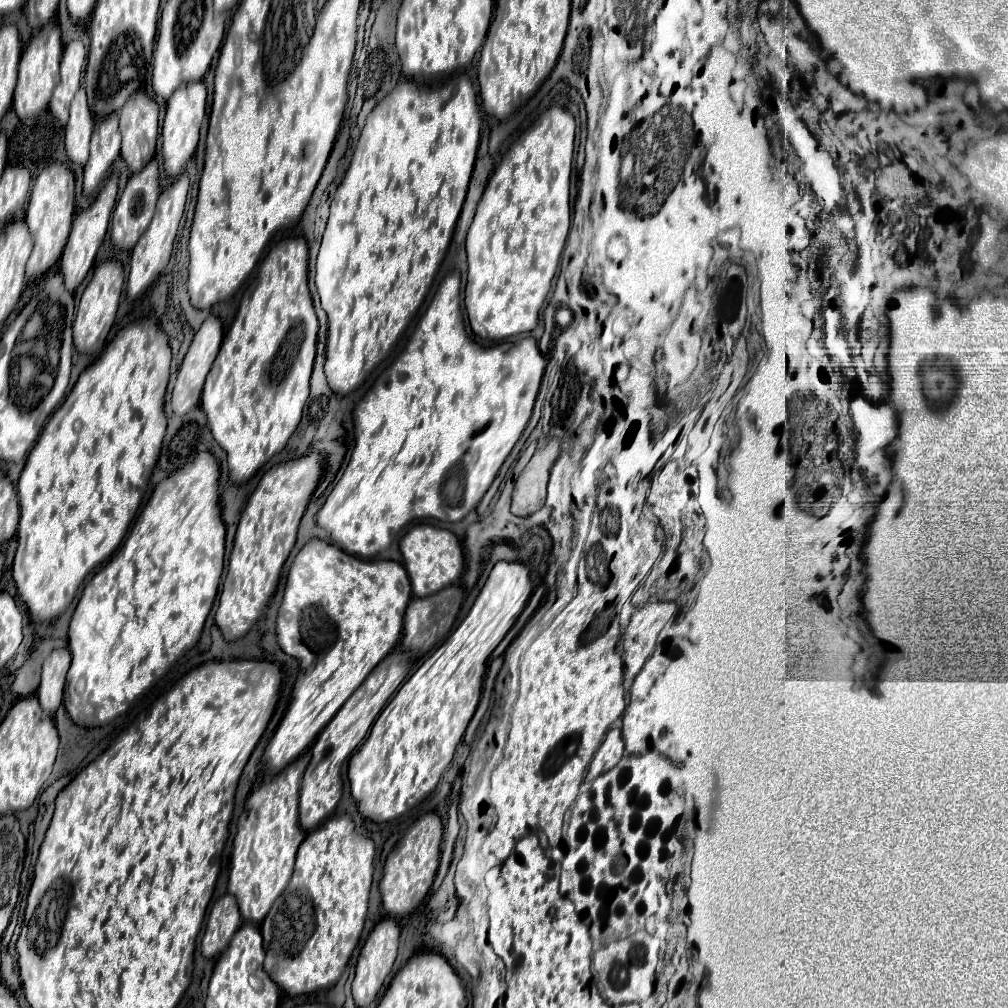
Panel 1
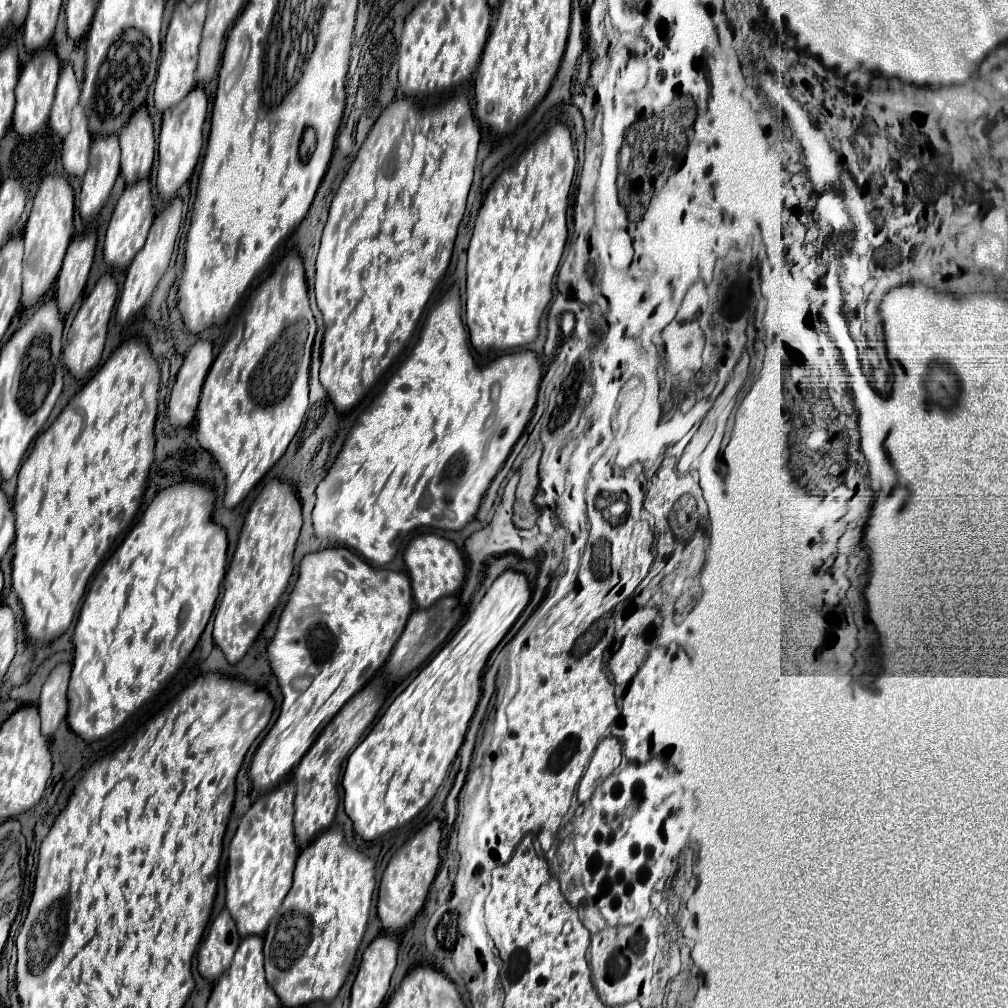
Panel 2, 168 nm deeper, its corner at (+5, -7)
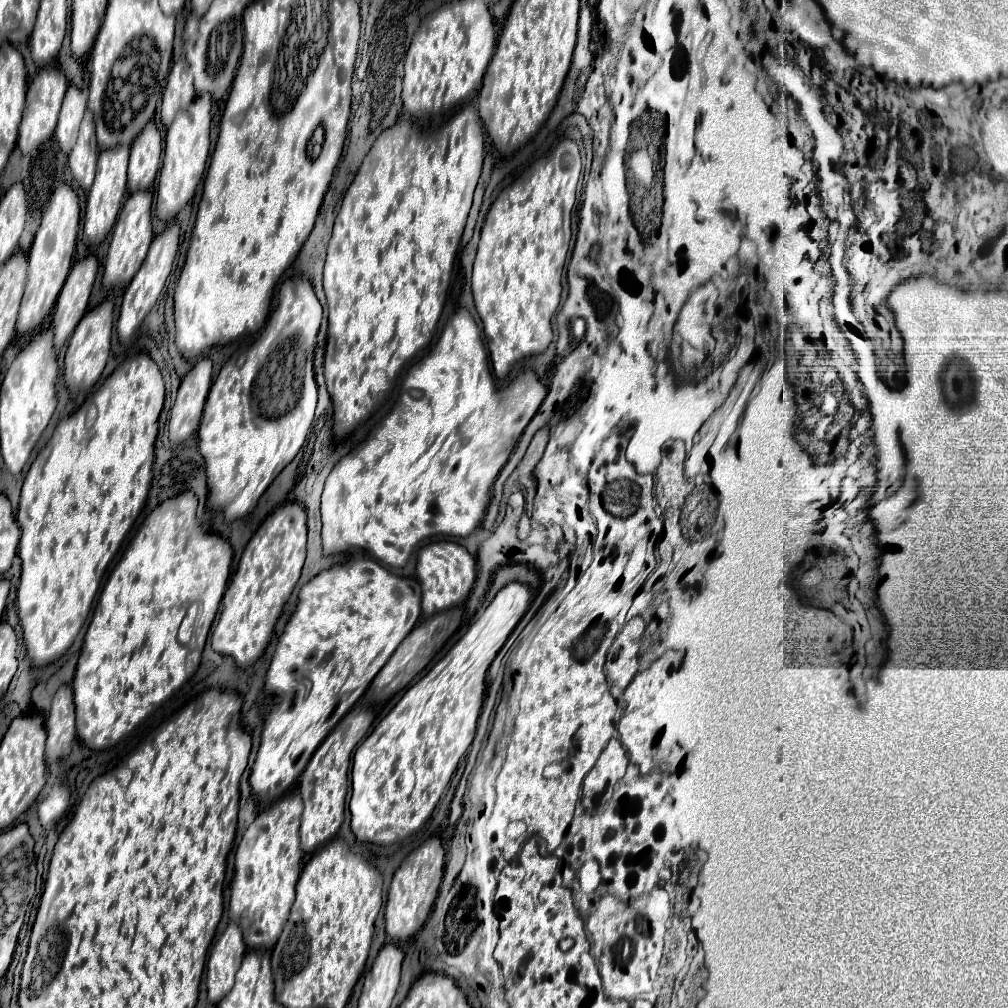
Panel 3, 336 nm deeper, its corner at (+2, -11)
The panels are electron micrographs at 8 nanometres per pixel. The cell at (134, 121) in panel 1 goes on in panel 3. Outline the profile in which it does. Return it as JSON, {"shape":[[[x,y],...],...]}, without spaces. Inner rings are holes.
{"shape":[[[154,121],[140,131],[130,147],[130,165],[128,165],[128,189],[140,191],[150,189],[156,179],[156,171],[160,167],[162,155],[162,137],[154,125]]]}

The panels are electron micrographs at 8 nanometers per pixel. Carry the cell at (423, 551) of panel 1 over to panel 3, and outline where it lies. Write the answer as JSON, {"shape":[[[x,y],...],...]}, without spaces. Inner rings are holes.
{"shape":[[[436,541],[418,551],[416,575],[422,587],[422,617],[430,617],[442,609],[448,609],[450,605],[466,601],[476,579],[476,561],[462,545],[452,541]]]}

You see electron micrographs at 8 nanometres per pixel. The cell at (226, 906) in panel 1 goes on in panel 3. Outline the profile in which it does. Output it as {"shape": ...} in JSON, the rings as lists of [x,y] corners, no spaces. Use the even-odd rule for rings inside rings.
{"shape":[[[230,921],[220,939],[212,945],[206,961],[206,985],[208,1001],[216,1005],[234,985],[234,975],[240,969],[246,945],[238,923]]]}

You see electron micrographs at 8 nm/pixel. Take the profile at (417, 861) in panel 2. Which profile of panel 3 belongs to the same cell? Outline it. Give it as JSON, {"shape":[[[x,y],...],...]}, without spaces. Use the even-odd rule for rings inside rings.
{"shape":[[[430,837],[424,841],[418,849],[414,849],[396,869],[390,889],[388,889],[388,901],[384,909],[384,919],[386,919],[386,933],[394,939],[408,939],[412,937],[426,921],[434,899],[438,895],[438,887],[442,881],[444,873],[444,859],[446,851],[440,843],[438,837]]]}

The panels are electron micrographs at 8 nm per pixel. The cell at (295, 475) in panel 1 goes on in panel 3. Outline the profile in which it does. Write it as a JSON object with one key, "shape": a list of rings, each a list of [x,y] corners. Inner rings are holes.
{"shape":[[[298,503],[276,507],[248,541],[238,571],[224,597],[220,621],[212,633],[212,647],[234,657],[238,667],[250,667],[266,649],[284,603],[300,577],[306,559],[306,511]]]}

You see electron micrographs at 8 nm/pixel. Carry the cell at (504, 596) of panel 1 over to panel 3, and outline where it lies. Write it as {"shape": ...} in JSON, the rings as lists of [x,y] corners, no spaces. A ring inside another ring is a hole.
{"shape":[[[514,581],[502,587],[498,595],[492,599],[492,603],[486,607],[486,611],[478,617],[478,621],[448,651],[448,655],[404,693],[404,697],[396,703],[396,707],[374,727],[368,739],[356,749],[352,763],[350,813],[352,813],[352,831],[358,841],[392,845],[418,831],[432,815],[442,791],[446,789],[446,785],[452,779],[452,773],[458,767],[460,757],[468,751],[474,739],[476,721],[486,691],[486,671],[494,661],[496,653],[506,643],[512,629],[528,611],[530,599],[532,599],[530,587],[524,583]]]}

